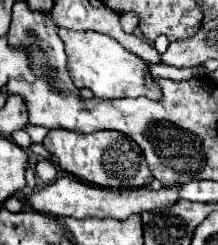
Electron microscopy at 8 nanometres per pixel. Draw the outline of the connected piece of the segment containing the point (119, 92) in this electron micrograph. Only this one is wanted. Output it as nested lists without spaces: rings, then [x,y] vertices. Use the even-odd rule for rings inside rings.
[[[59,28],[61,40],[65,44],[67,54],[67,70],[77,88],[89,88],[95,98],[137,98],[145,96],[149,100],[161,100],[163,94],[155,84],[149,64],[135,56],[133,52],[125,50],[117,40],[107,34],[99,34],[93,30],[65,30]]]

